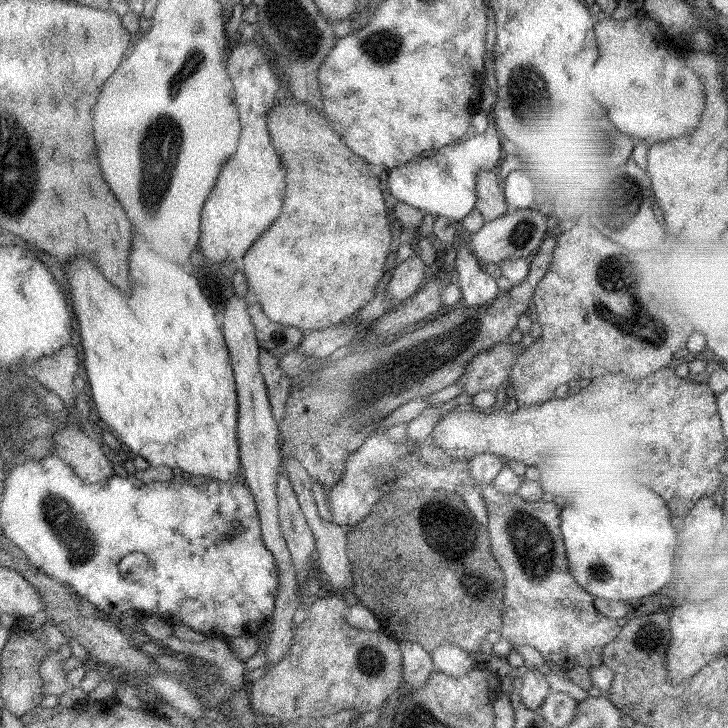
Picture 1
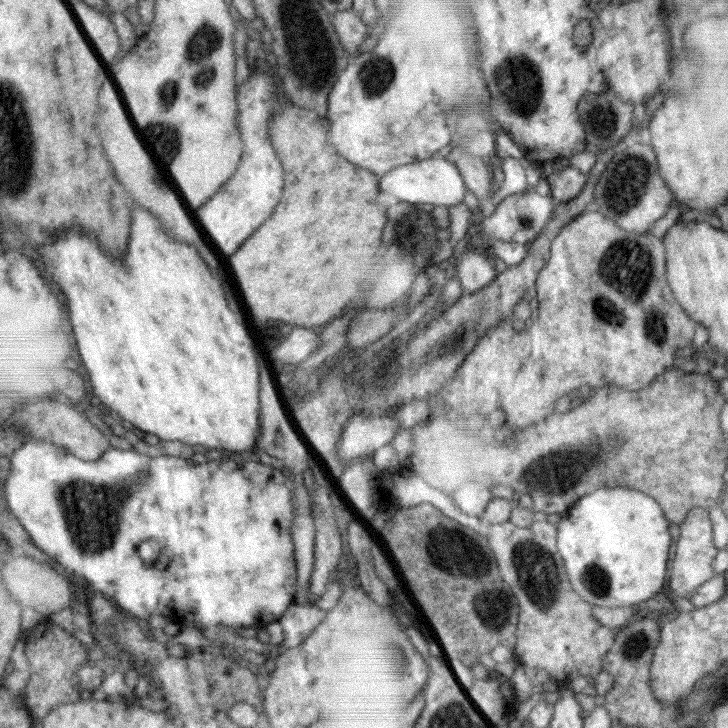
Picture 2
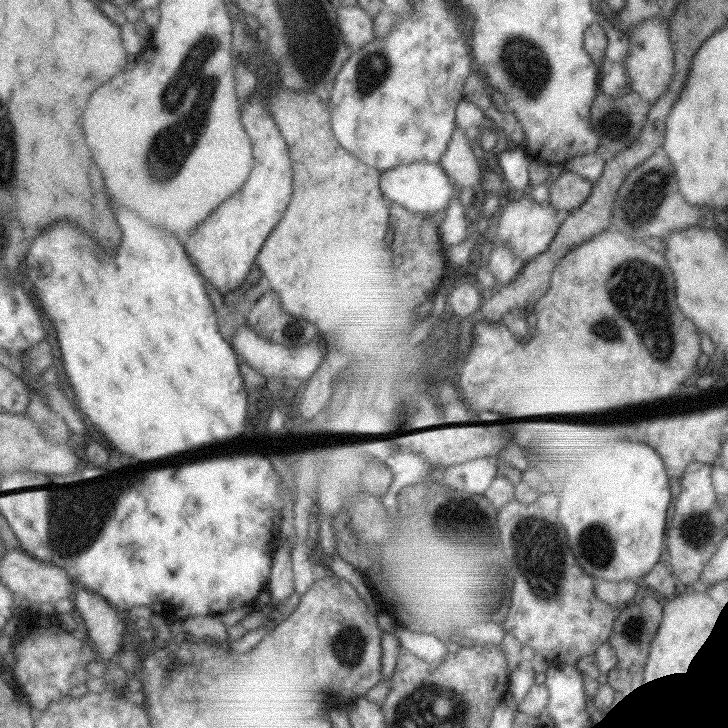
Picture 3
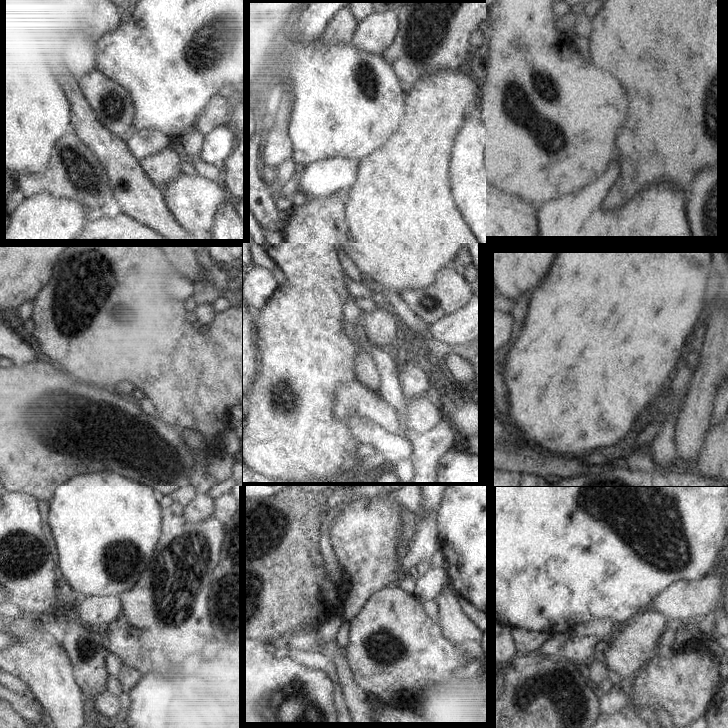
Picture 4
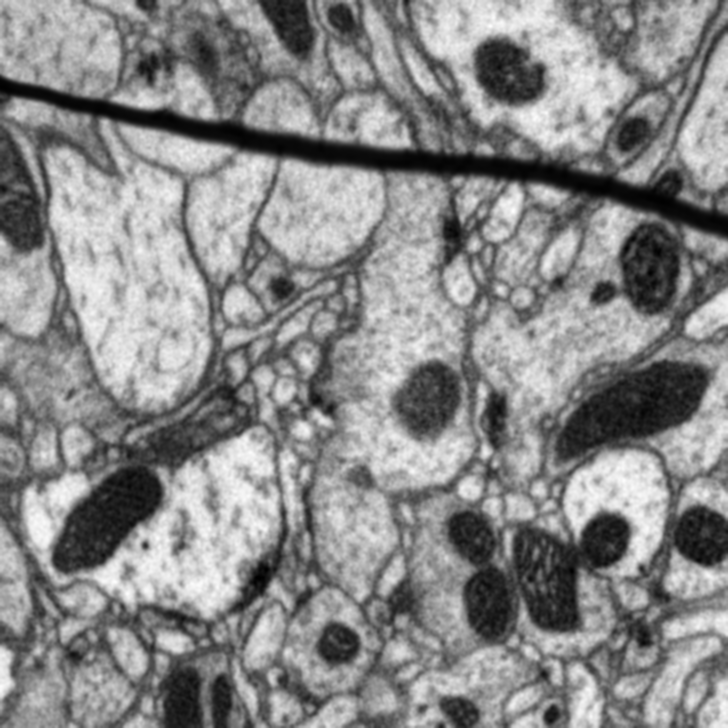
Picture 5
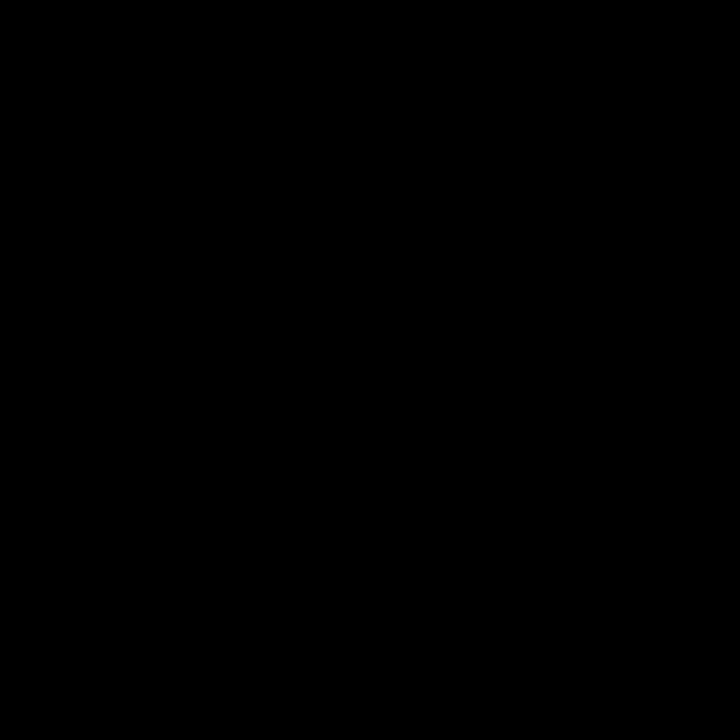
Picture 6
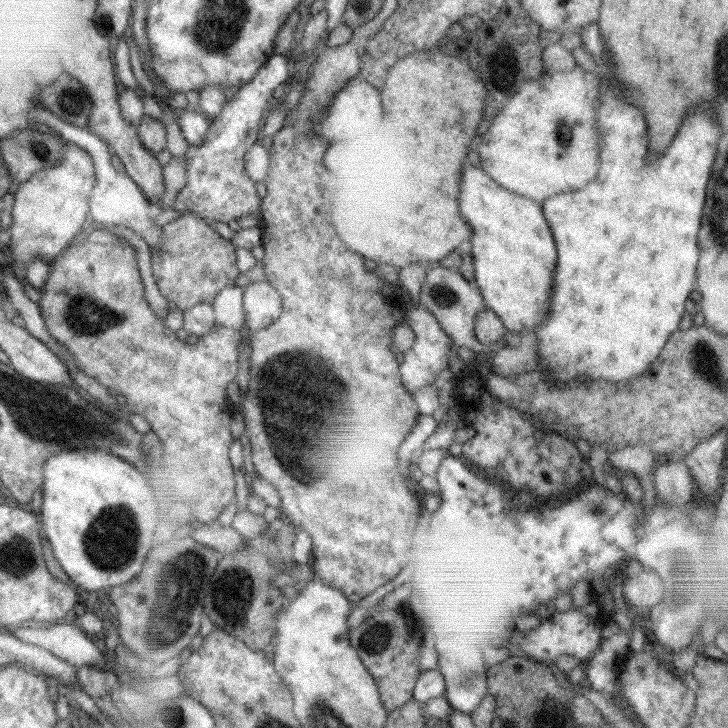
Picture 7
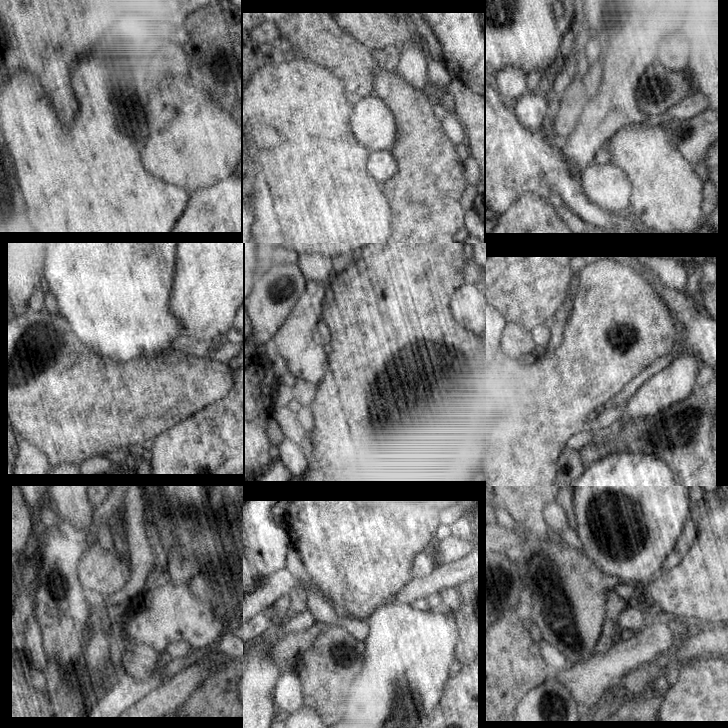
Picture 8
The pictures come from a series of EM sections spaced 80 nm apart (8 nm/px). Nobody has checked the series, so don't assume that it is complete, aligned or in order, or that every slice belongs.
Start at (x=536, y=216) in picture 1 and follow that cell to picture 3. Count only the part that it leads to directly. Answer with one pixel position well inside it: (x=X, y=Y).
(x=528, y=228)

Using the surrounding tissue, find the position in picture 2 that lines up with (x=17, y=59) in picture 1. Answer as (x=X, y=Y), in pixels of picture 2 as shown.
(x=18, y=41)

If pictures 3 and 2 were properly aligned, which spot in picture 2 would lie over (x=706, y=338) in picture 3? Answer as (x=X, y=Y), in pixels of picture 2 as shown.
(x=698, y=317)

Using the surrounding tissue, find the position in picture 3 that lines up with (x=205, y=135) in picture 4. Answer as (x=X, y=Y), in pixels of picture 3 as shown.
(x=528, y=148)

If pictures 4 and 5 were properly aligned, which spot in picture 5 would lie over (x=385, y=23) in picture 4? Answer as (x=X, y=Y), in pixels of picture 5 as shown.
(x=337, y=46)

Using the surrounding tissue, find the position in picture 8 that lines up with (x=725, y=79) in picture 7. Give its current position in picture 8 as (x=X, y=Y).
(x=0, y=68)

